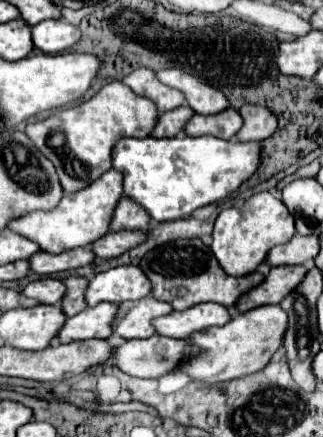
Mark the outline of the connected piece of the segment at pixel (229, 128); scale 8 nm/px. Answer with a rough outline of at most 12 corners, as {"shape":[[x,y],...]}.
{"shape":[[228,107],[216,115],[192,115],[186,135],[232,139],[242,117]]}

